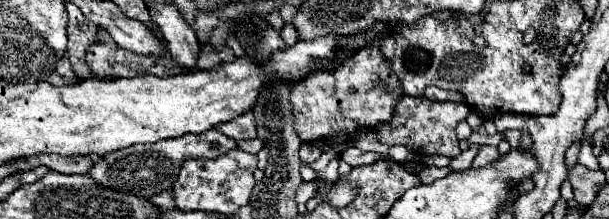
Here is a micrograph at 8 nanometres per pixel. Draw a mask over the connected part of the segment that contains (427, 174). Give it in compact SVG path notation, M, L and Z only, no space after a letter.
M424 167L420 173L418 173L418 177L420 177L420 181L422 183L432 183L432 181L436 181L436 179L440 179L440 177L446 177L446 171L450 171L448 167Z

